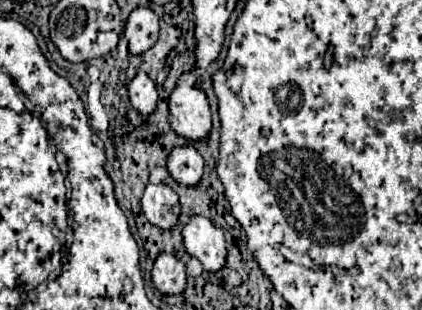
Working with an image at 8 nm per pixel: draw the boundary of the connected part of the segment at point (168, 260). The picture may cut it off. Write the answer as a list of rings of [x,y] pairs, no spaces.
[[[159,254],[151,276],[155,288],[163,294],[181,294],[185,290],[185,266],[173,254]]]

